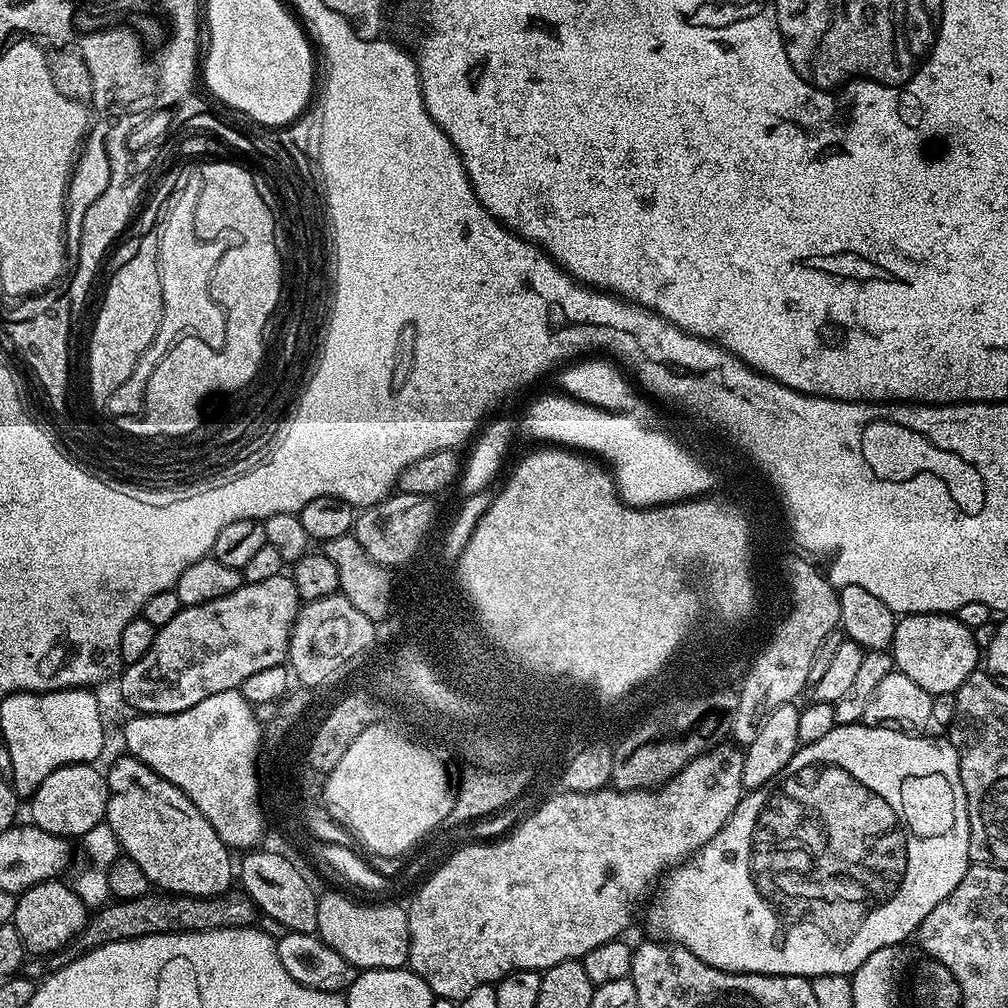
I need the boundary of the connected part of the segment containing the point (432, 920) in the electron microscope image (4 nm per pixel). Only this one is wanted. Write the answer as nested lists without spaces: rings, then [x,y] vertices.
[[[720,744],[716,749],[713,747],[711,750],[701,752],[677,776],[672,777],[655,790],[622,792],[615,786],[607,786],[599,788],[597,792],[561,791],[561,796],[553,795],[551,798],[545,799],[539,806],[533,807],[536,809],[521,824],[519,821],[507,834],[493,839],[491,842],[471,842],[472,844],[466,845],[465,848],[458,849],[441,868],[433,867],[431,869],[427,879],[416,888],[421,887],[417,890],[412,905],[407,905],[407,967],[417,972],[426,982],[426,986],[430,986],[433,997],[441,1000],[461,1000],[464,996],[469,996],[478,986],[495,985],[502,977],[509,976],[511,972],[530,970],[543,973],[544,969],[550,966],[558,966],[558,962],[580,960],[587,952],[594,950],[594,946],[602,946],[611,940],[621,939],[625,935],[623,932],[627,930],[628,923],[632,920],[632,908],[639,906],[648,884],[654,883],[653,885],[655,885],[665,870],[671,869],[677,862],[699,852],[703,844],[710,842],[710,838],[714,838],[714,834],[718,834],[718,830],[722,830],[722,826],[726,826],[730,814],[734,814],[740,797],[745,791],[742,782],[744,754],[739,747],[728,744]]]

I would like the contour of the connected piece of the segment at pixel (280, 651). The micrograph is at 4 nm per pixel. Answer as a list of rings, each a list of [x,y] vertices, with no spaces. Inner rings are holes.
[[[288,574],[265,578],[263,582],[253,584],[241,583],[238,590],[222,598],[214,598],[205,604],[181,607],[180,612],[174,614],[170,622],[166,622],[166,626],[156,629],[150,650],[146,650],[146,654],[142,654],[138,662],[127,665],[119,673],[120,696],[132,710],[153,716],[178,714],[182,710],[190,710],[190,706],[198,706],[198,702],[202,702],[210,694],[239,689],[240,684],[250,678],[250,674],[258,674],[258,670],[285,663],[292,627],[301,607],[300,595]]]

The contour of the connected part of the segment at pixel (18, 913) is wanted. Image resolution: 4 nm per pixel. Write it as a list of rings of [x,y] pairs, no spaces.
[[[63,879],[43,880],[15,897],[11,924],[18,930],[25,949],[43,958],[56,952],[66,942],[70,942],[88,925],[90,909],[76,894],[71,883],[63,884]]]

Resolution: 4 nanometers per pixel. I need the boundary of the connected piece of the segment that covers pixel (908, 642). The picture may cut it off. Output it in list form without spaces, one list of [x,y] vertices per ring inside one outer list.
[[[930,612],[908,614],[897,619],[894,638],[890,645],[890,655],[895,671],[906,674],[906,678],[910,678],[910,682],[922,686],[922,690],[926,690],[931,696],[959,690],[962,682],[966,682],[966,678],[970,678],[970,674],[977,671],[982,660],[982,652],[976,647],[972,629],[962,626],[962,622],[958,622],[955,615]]]

